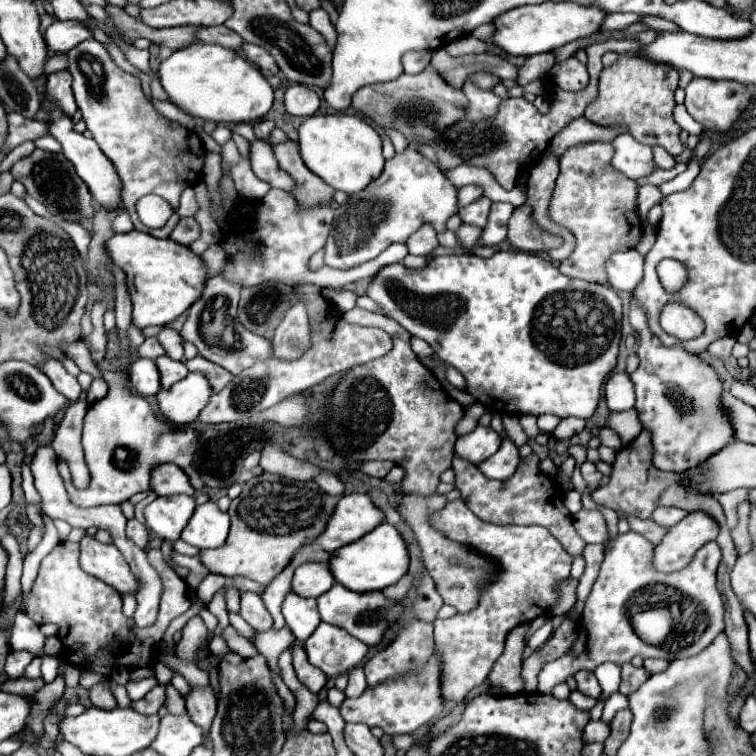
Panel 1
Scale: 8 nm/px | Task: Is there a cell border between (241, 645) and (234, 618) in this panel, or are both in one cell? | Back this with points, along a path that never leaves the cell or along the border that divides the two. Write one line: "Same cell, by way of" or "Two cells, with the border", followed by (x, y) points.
Two cells, with the border (230, 624), (234, 628), (236, 628), (236, 630), (242, 636), (245, 636), (245, 638), (247, 638), (251, 642)

